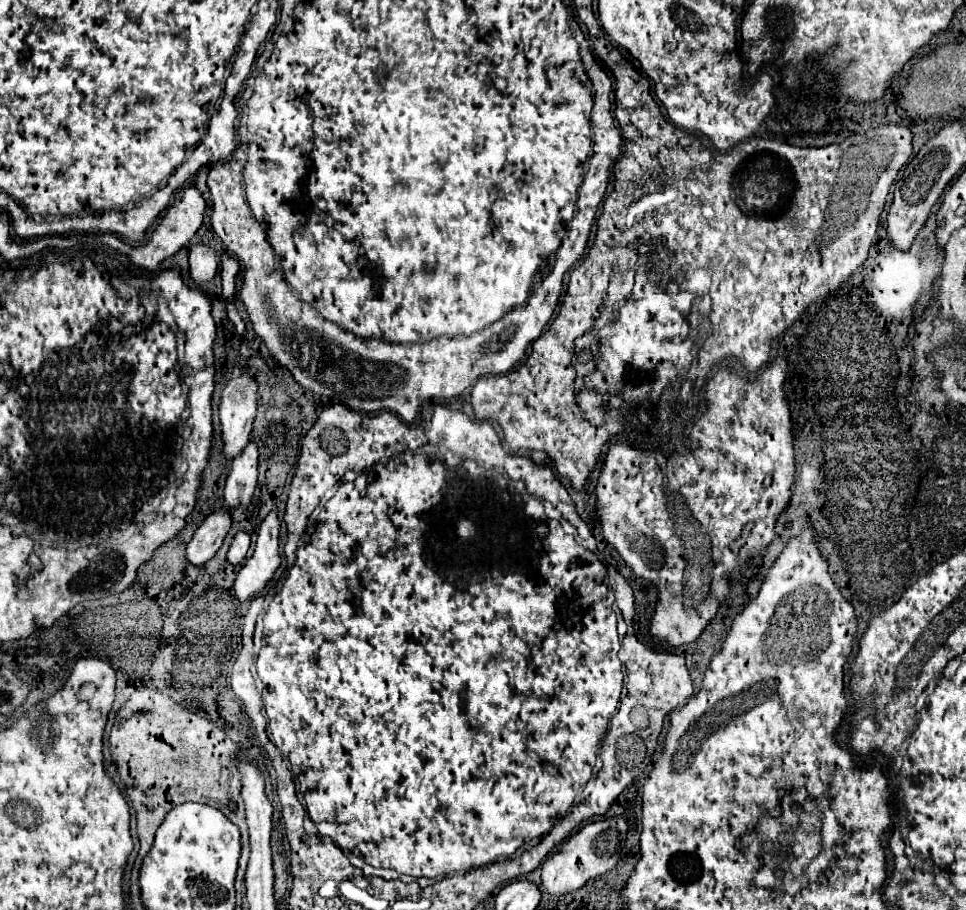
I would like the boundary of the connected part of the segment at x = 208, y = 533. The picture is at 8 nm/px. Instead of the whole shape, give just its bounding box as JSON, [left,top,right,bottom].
[185,508,231,566]

